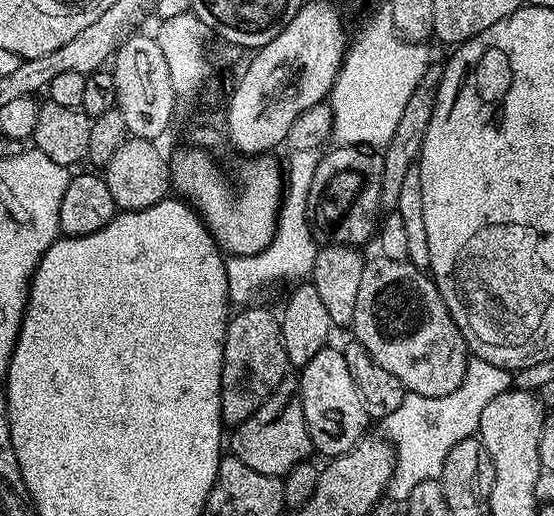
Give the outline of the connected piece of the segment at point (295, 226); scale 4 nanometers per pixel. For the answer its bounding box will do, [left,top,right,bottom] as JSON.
[224,151,317,307]

